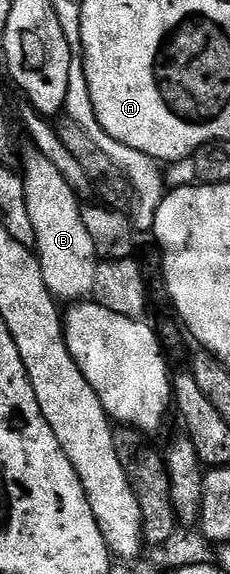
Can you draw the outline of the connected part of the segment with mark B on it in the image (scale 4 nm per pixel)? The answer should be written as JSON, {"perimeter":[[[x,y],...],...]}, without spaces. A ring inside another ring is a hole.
{"perimeter":[[[28,147],[24,153],[22,178],[26,211],[30,211],[30,223],[34,223],[34,252],[40,259],[42,279],[46,279],[46,287],[57,302],[79,302],[91,294],[98,264],[94,243],[82,223],[81,198],[62,179],[62,171],[34,147]]]}

